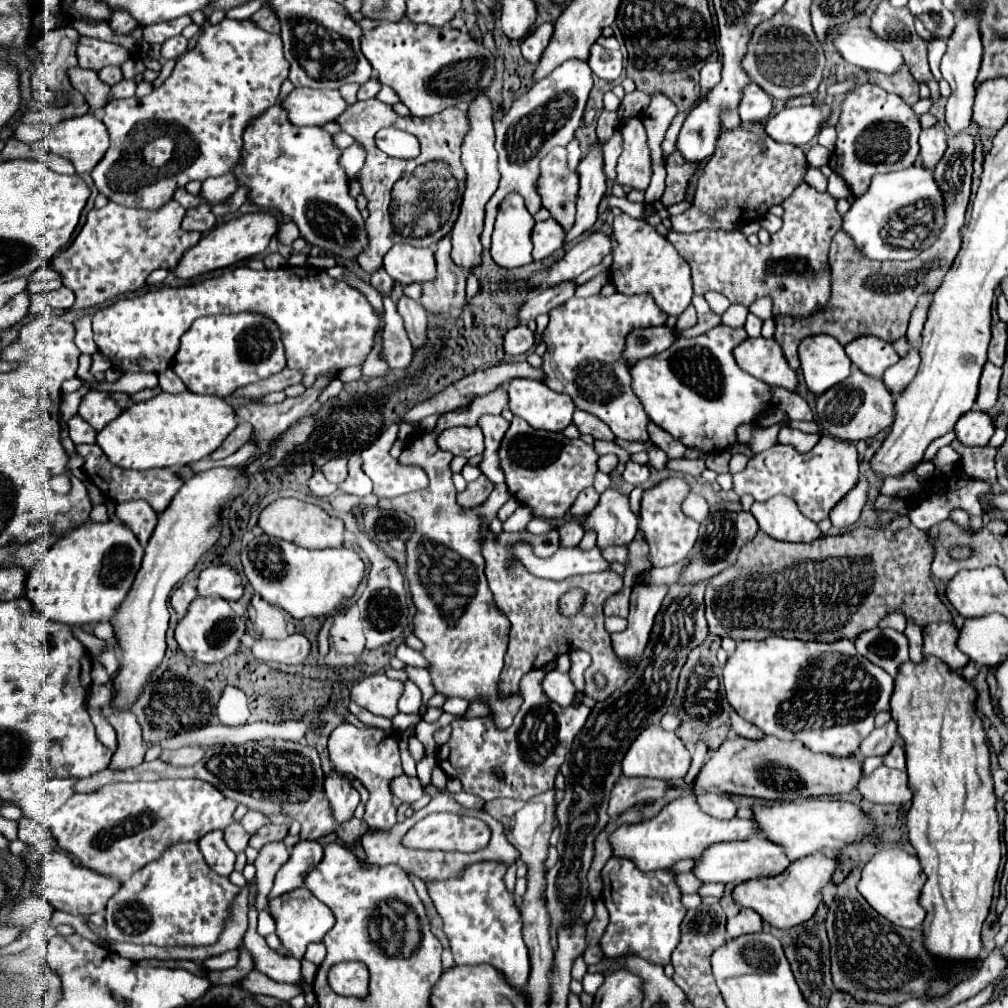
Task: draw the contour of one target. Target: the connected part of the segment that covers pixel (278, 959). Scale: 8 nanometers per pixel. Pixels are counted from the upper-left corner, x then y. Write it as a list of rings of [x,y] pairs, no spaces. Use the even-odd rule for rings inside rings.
[[[255,889],[249,895],[249,929],[245,935],[245,947],[253,955],[253,965],[263,975],[271,977],[279,983],[301,983],[301,965],[293,955],[281,955],[277,951],[271,951],[259,933],[255,933],[257,923],[257,911],[253,909],[253,897]]]

